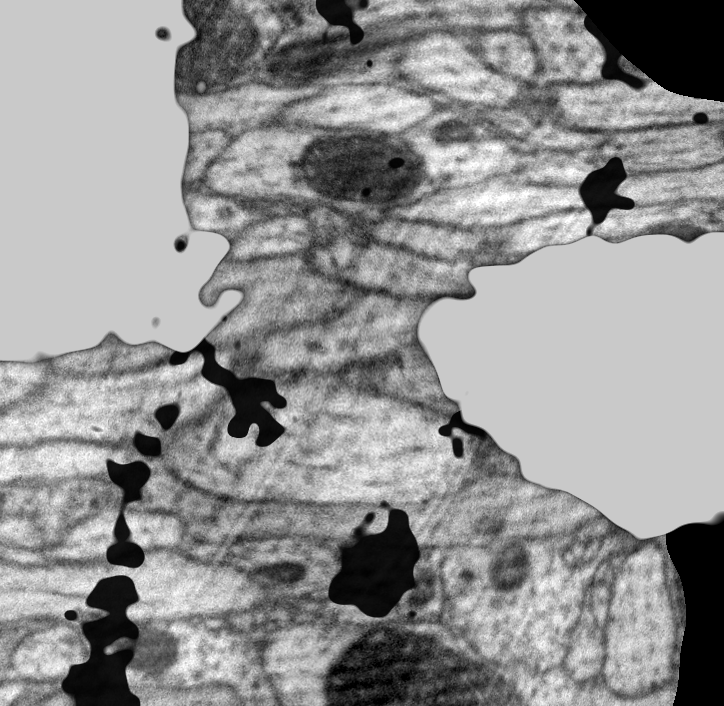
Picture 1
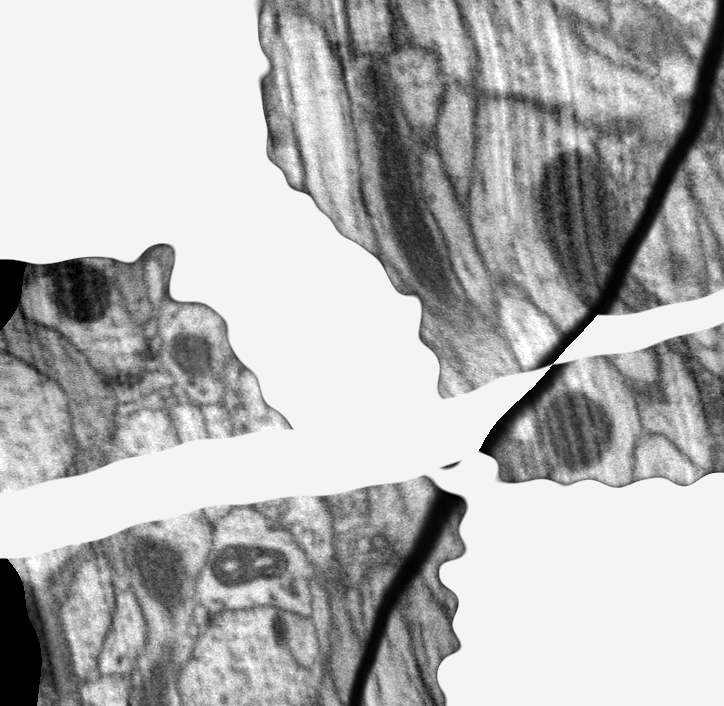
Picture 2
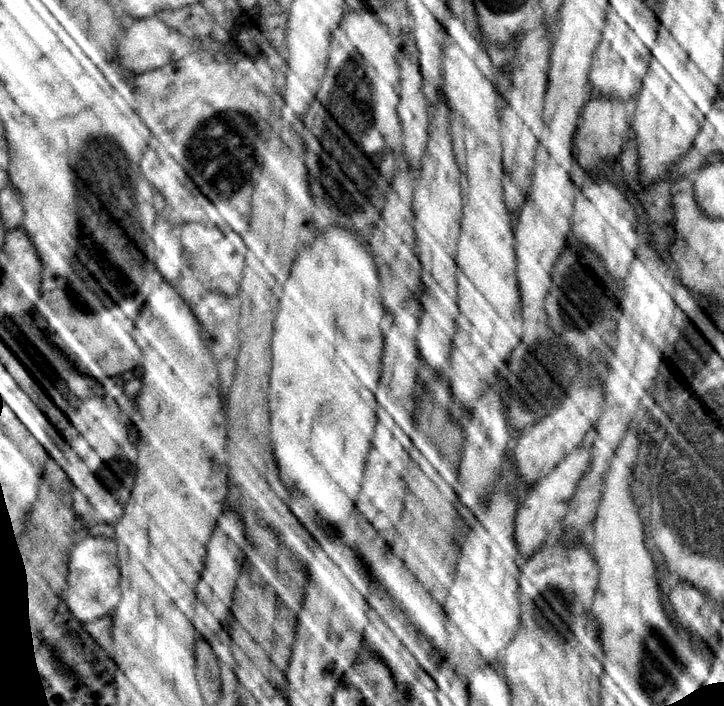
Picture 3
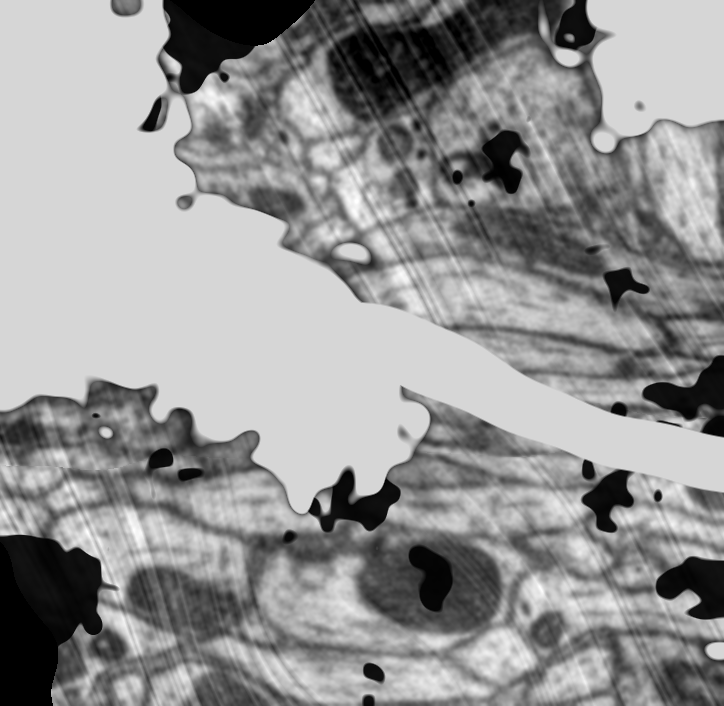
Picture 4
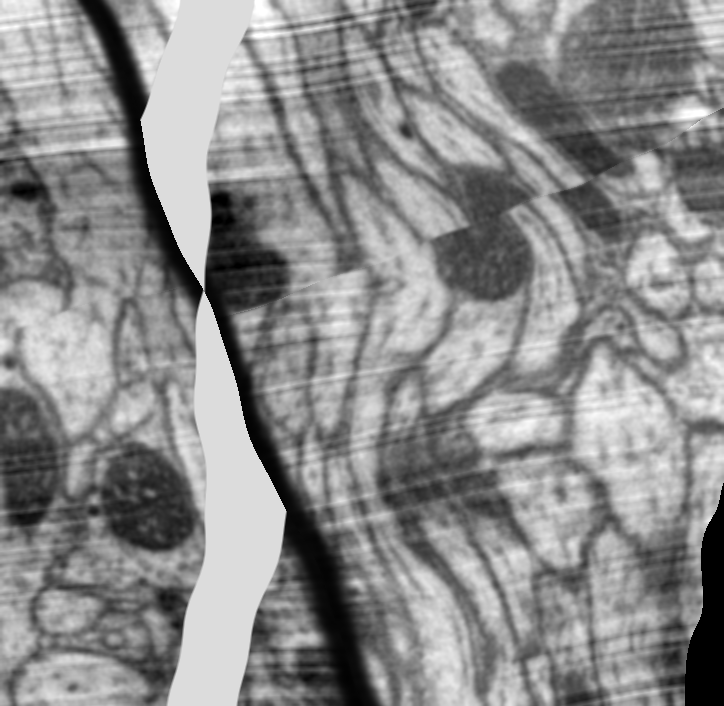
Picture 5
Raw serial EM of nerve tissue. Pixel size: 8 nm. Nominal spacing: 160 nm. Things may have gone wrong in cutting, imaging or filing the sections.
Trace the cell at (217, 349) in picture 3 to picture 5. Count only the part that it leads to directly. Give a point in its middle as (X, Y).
(130, 359)

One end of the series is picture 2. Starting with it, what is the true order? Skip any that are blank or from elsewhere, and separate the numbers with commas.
2, 4, 1, 3, 5

